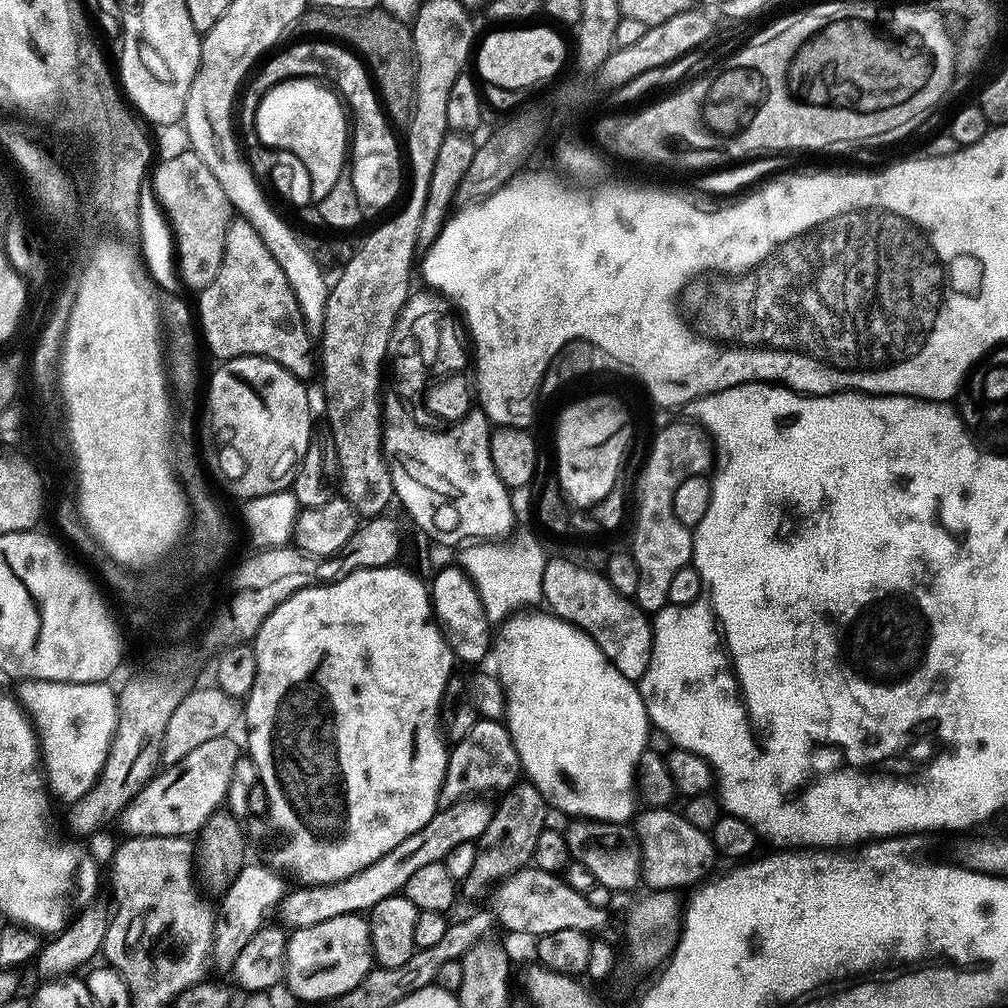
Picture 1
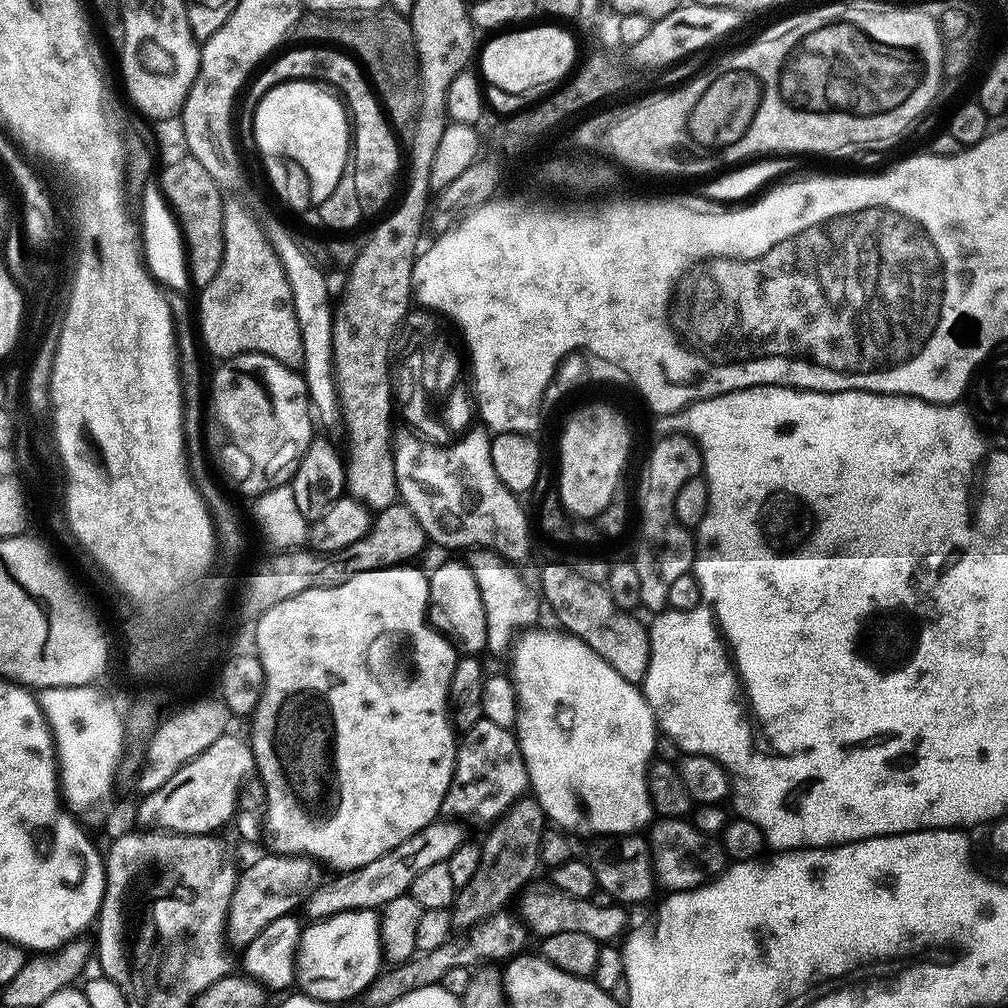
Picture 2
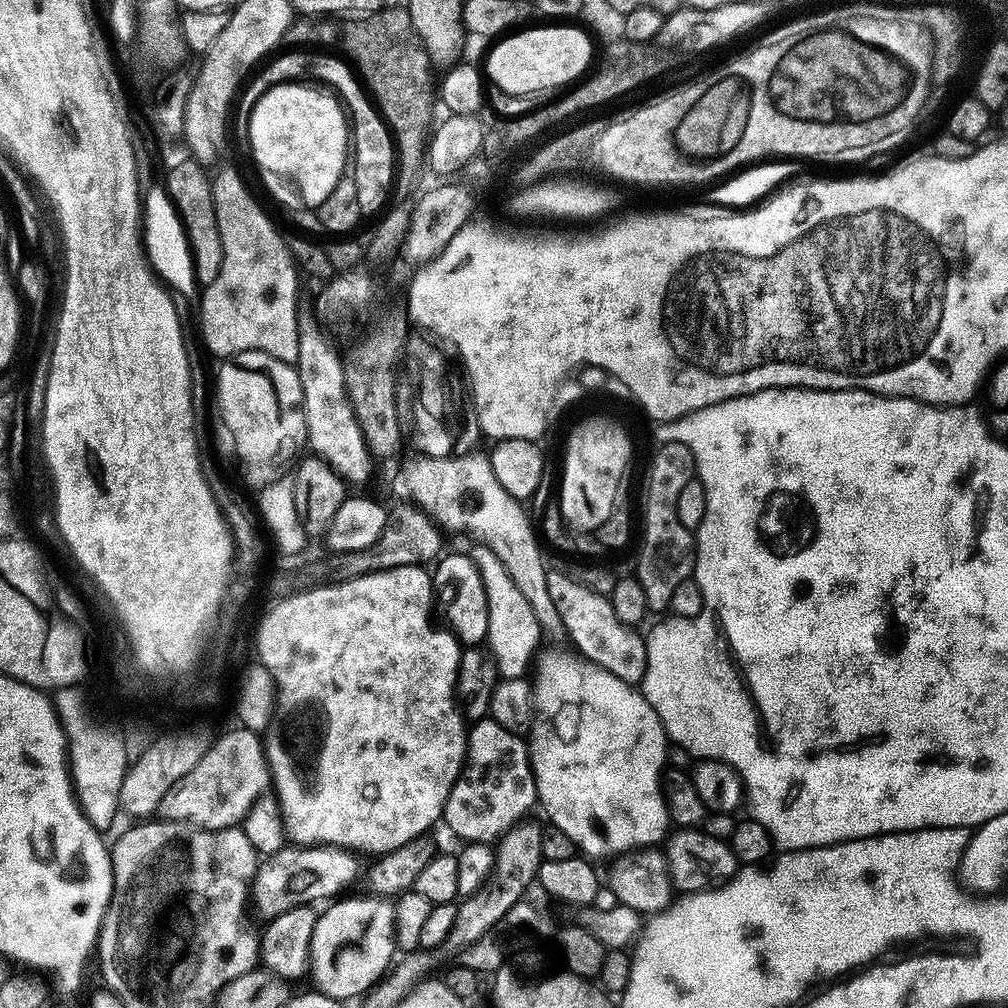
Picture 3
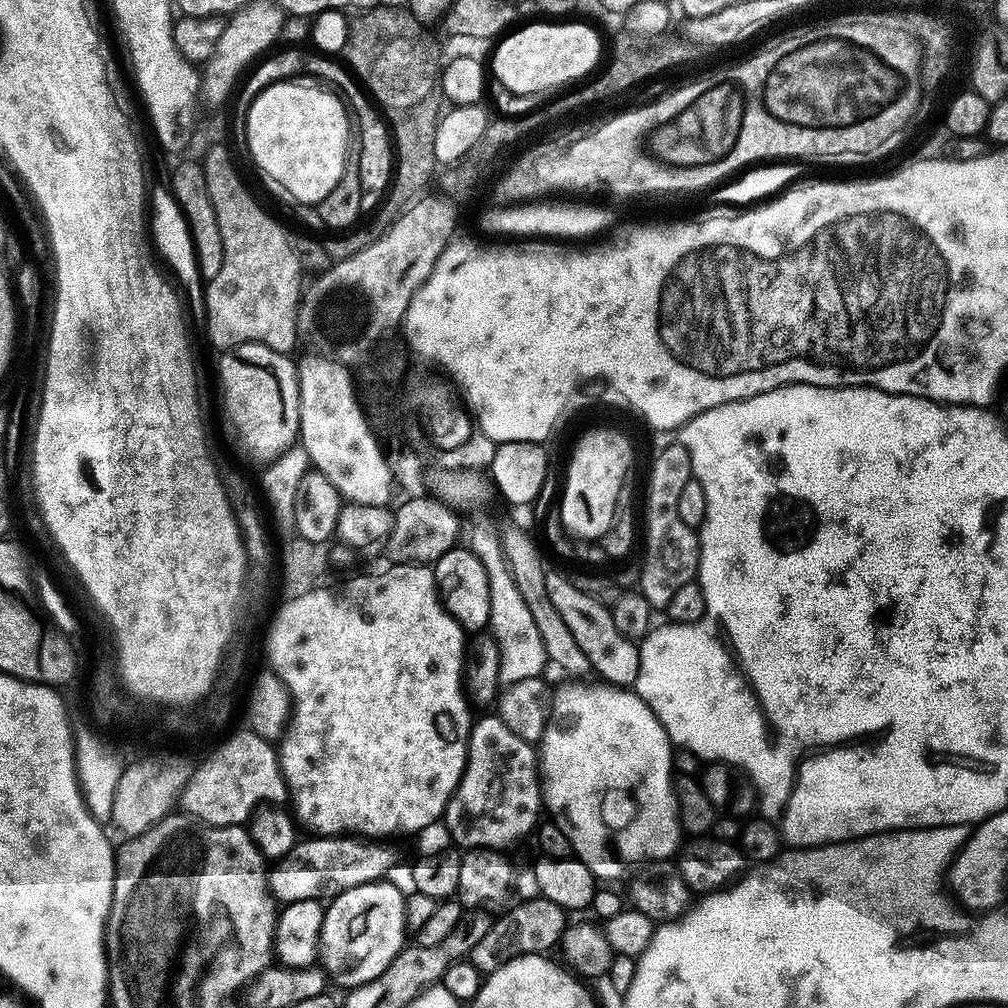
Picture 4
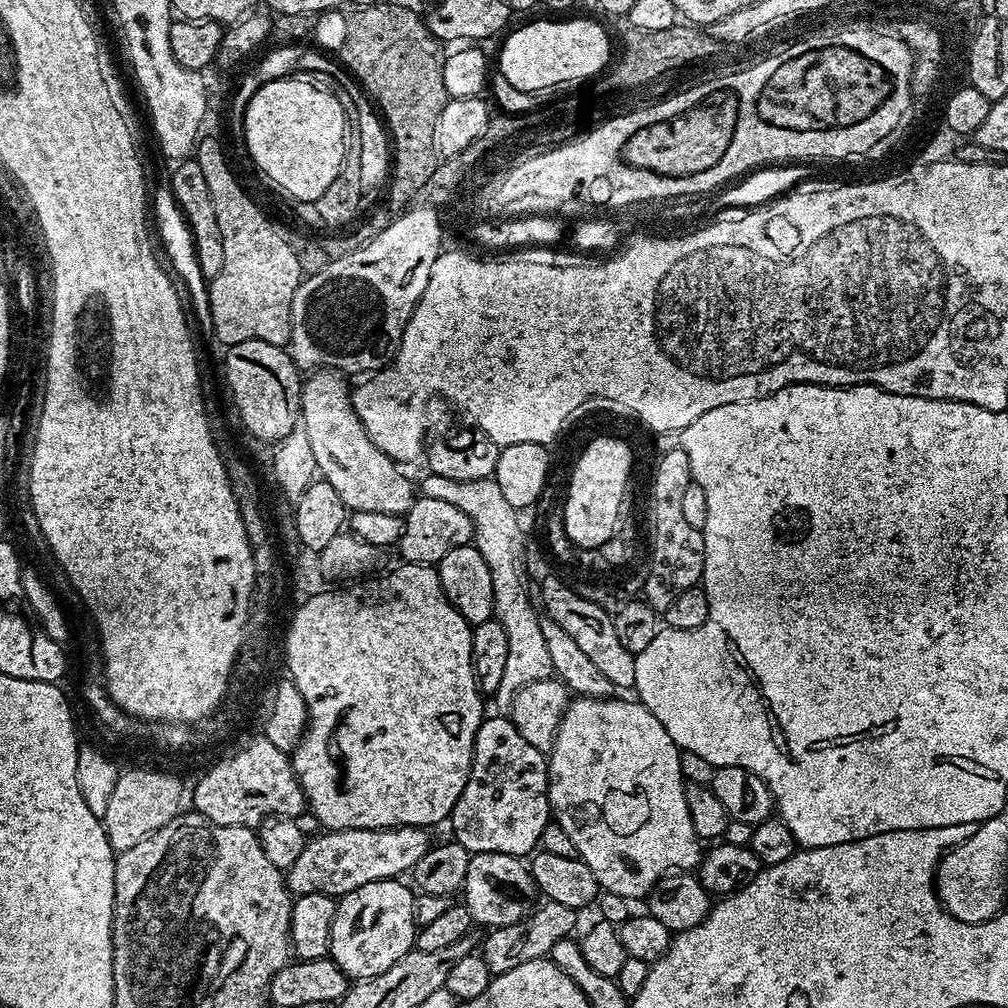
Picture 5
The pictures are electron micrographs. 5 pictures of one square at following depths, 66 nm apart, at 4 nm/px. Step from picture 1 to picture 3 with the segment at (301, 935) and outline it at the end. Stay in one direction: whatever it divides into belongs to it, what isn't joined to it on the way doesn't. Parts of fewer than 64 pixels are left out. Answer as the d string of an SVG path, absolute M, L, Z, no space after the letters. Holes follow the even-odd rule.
M384 898L372 900L342 900L316 918L312 945L308 950L310 977L315 991L341 1002L351 996L363 997L368 987L385 975L394 953L392 930L393 905ZM342 900L342 901L341 901ZM384 972L384 973L383 973ZM365 991L365 992L364 992ZM364 992L364 993L363 993Z

